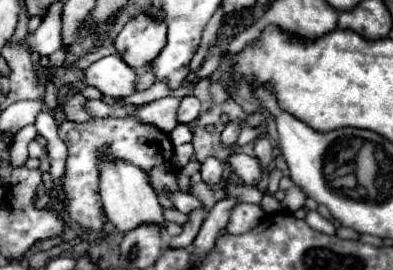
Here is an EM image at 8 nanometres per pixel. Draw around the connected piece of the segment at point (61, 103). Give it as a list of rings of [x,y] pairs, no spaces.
[[[64,83],[60,89],[56,89],[56,101],[58,101],[58,113],[66,121],[76,121],[76,123],[88,123],[92,121],[92,115],[88,113],[88,99],[80,93],[74,91],[72,85]]]

